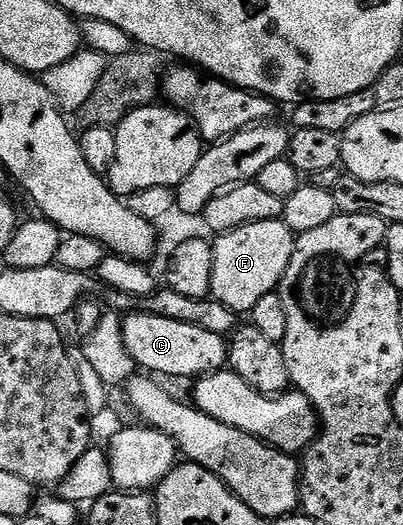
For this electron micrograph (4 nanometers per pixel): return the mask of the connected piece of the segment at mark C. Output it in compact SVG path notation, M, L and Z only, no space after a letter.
M137 311L126 314L121 321L123 329L123 345L127 345L127 353L131 353L134 364L142 372L154 376L170 375L173 379L196 380L203 375L212 375L222 370L229 362L229 345L226 336L211 333L198 325L185 321L172 320L171 317L149 315Z

